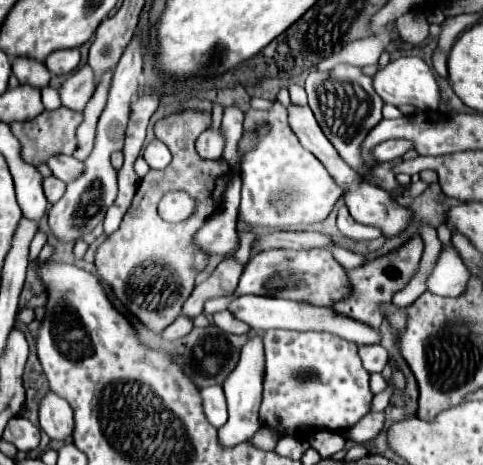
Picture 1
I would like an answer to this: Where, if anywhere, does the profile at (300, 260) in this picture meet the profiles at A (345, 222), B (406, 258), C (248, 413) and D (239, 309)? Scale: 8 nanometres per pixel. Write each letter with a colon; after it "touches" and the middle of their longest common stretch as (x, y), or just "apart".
A: apart
B: touches (346, 292)
C: apart
D: touches (283, 298)

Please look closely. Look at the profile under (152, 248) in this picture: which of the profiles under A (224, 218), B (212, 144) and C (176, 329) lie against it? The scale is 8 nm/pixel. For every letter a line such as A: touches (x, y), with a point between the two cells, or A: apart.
A: touches (208, 217)
B: touches (198, 152)
C: touches (171, 323)

